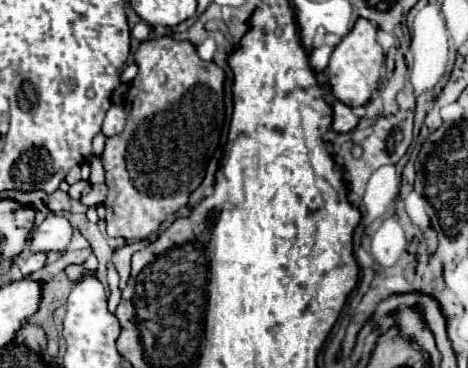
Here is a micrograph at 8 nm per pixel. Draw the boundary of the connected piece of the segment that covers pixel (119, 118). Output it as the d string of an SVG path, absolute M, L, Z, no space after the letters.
M111 105L107 115L105 115L105 121L103 121L103 127L101 127L101 133L105 137L113 137L117 133L123 131L125 127L125 119L127 119L127 113L121 105Z

